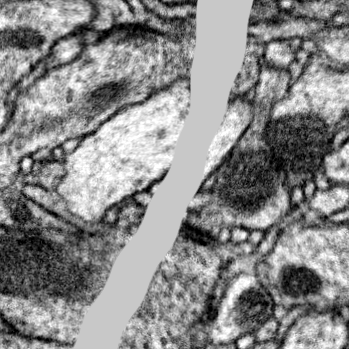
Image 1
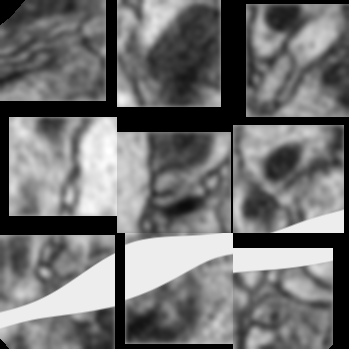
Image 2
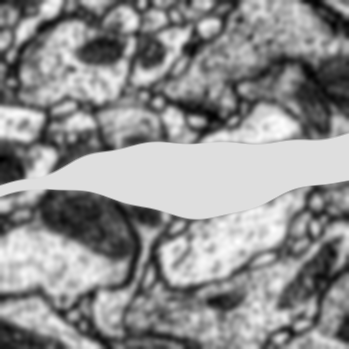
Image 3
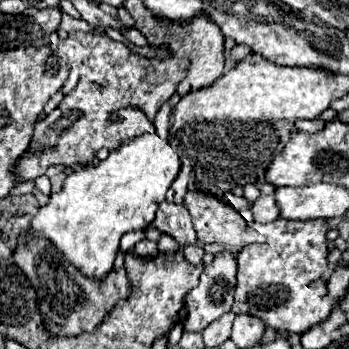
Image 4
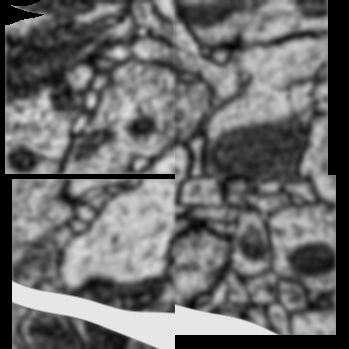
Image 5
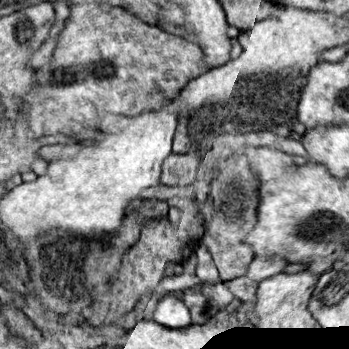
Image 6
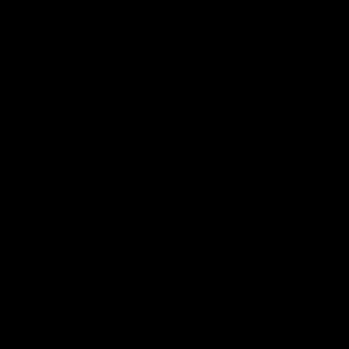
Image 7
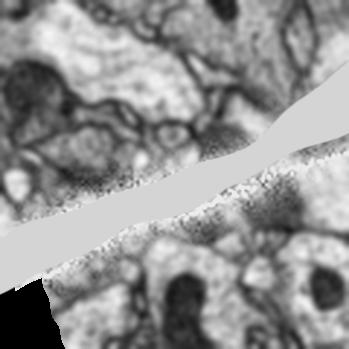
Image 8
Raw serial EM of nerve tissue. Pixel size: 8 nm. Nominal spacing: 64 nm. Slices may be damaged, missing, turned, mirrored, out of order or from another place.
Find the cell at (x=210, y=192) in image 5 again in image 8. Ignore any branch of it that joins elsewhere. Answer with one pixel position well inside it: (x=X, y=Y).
(x=169, y=137)

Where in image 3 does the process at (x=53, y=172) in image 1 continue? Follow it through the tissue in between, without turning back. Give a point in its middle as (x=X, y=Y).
(x=299, y=226)

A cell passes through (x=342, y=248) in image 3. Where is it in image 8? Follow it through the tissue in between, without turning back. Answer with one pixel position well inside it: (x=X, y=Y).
(x=243, y=14)

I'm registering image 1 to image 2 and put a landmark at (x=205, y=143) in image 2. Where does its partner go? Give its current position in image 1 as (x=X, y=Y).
(x=258, y=199)

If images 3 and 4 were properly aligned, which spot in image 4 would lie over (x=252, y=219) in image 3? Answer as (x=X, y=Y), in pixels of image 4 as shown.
(x=107, y=198)

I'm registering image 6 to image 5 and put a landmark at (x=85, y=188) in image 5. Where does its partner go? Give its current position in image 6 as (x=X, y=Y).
(x=35, y=134)

